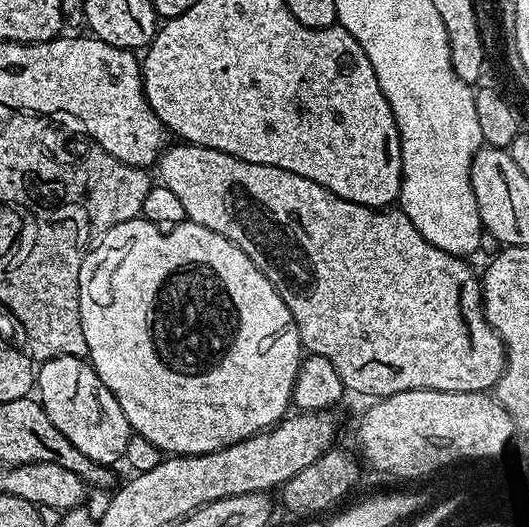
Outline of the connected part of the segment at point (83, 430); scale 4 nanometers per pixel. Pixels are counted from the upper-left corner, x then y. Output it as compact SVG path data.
M51 357L49 361L39 366L35 388L38 393L40 389L38 400L40 406L46 411L46 415L50 415L50 423L54 423L54 427L58 427L58 431L62 431L62 435L66 435L66 439L70 439L70 443L74 443L74 447L82 451L82 455L90 455L90 459L94 459L99 465L109 467L115 466L115 461L119 462L123 458L126 443L133 435L132 428L128 425L122 407L118 407L118 399L114 399L110 387L102 383L94 367L85 358Z

